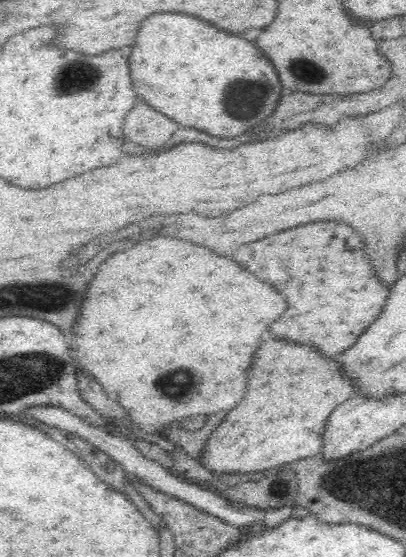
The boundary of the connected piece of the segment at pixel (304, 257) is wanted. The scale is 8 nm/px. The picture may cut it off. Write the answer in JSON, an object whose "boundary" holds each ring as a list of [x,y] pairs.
{"boundary":[[[318,221],[242,245],[234,259],[260,277],[260,281],[274,285],[286,295],[290,305],[288,313],[270,327],[272,333],[294,343],[316,345],[324,355],[332,357],[350,349],[376,321],[390,293],[384,283],[380,285],[380,281],[370,275],[372,267],[362,247],[360,237],[350,225]]]}

